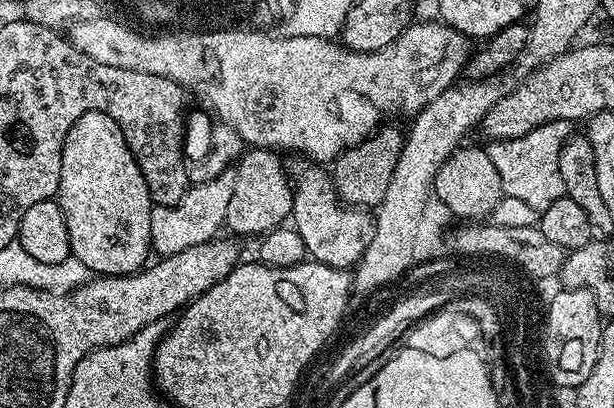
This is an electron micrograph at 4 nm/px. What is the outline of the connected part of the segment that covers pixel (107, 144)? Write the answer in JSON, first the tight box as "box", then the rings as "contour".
{"box":[58,111,154,277],"contour":[[[104,111],[82,113],[82,117],[74,121],[70,133],[66,133],[58,202],[66,217],[66,229],[70,233],[71,258],[82,261],[89,273],[100,277],[134,275],[149,262],[148,255],[152,251],[150,213],[154,204],[142,177],[142,169],[138,169],[118,121],[114,121],[114,117]]]}

